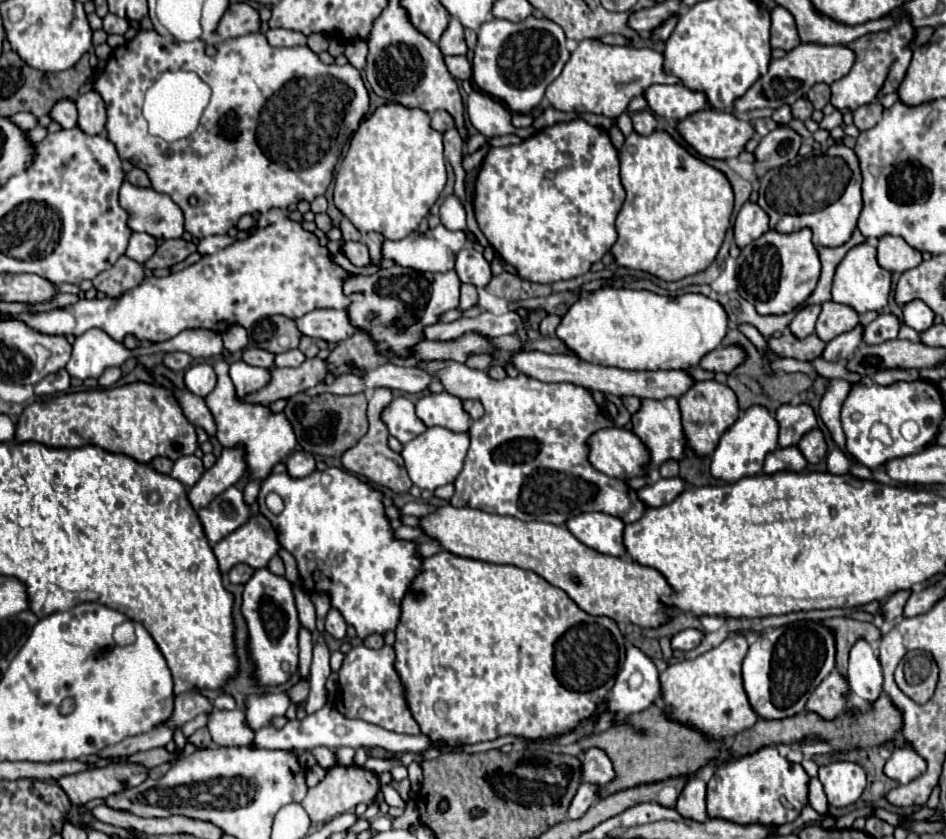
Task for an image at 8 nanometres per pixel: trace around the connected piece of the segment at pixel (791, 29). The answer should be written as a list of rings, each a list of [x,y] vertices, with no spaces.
[[[781,6],[771,10],[771,46],[773,48],[783,48],[785,52],[789,52],[799,42],[801,40],[797,36],[797,28],[795,28],[793,16]]]

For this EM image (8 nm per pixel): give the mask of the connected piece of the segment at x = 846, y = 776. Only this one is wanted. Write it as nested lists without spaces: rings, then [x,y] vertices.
[[[831,762],[821,766],[819,780],[825,788],[829,806],[855,804],[865,790],[865,772],[853,762]]]

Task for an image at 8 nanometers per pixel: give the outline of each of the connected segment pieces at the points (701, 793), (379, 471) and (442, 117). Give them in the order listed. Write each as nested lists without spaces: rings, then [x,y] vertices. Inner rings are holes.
[[[693,776],[683,792],[679,794],[679,800],[677,800],[677,806],[675,810],[685,816],[685,818],[693,818],[697,822],[705,822],[707,820],[707,810],[705,810],[705,794],[707,794],[707,784],[699,778],[699,776]]]
[[[377,388],[371,396],[369,396],[367,418],[369,422],[369,432],[349,450],[343,452],[341,456],[341,464],[345,466],[345,470],[357,474],[357,476],[363,476],[365,480],[369,482],[375,482],[379,486],[385,486],[385,488],[391,488],[393,492],[407,492],[413,482],[405,470],[405,464],[403,464],[403,458],[401,454],[393,452],[387,444],[387,438],[389,438],[389,430],[385,430],[385,422],[381,422],[381,410],[385,410],[385,406],[389,406],[389,402],[393,402],[393,394],[389,388]]]
[[[435,110],[431,112],[431,126],[439,132],[447,132],[449,128],[455,128],[455,122],[447,110]]]

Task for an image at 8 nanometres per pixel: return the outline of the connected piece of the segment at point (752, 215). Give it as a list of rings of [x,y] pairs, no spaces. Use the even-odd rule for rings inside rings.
[[[745,202],[735,220],[735,244],[739,248],[757,240],[769,230],[769,216],[757,202]]]

